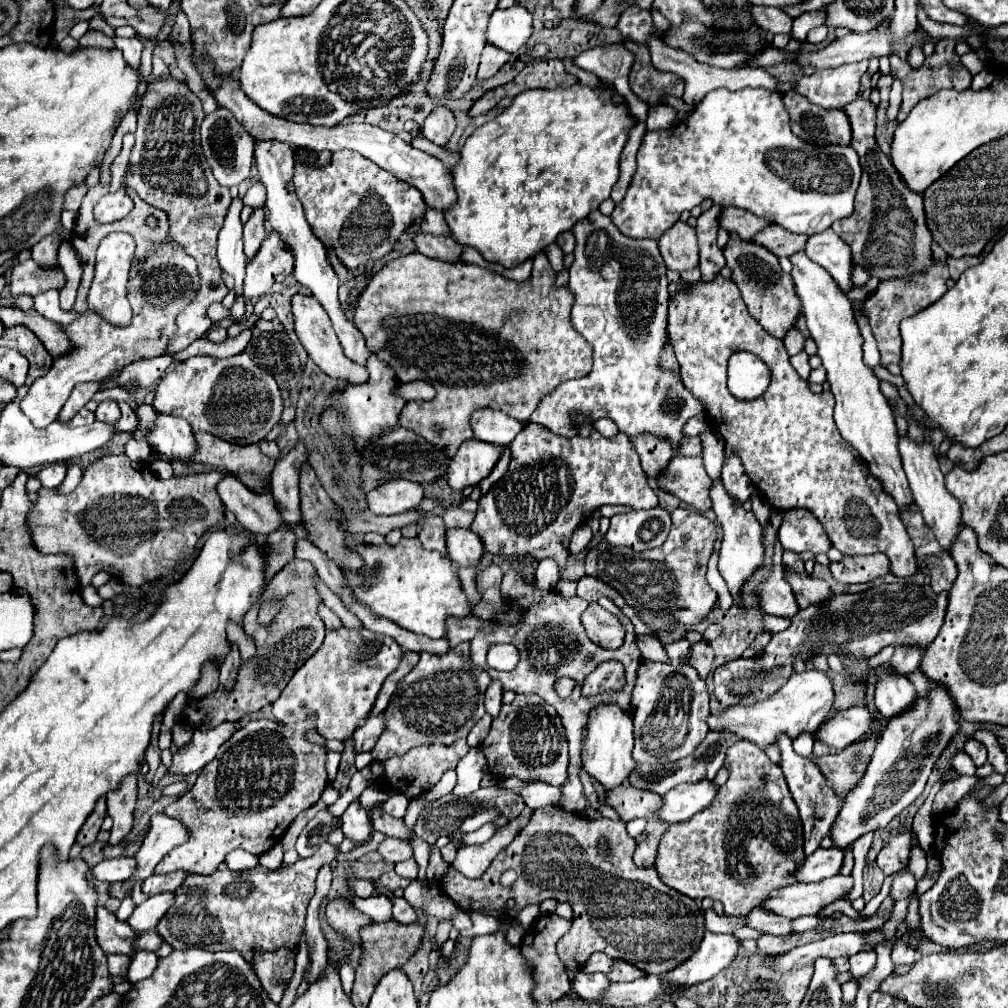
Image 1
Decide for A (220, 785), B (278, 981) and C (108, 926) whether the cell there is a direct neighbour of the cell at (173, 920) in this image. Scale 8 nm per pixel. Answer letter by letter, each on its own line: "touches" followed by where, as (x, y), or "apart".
A: touches (203, 874)
B: touches (271, 950)
C: apart

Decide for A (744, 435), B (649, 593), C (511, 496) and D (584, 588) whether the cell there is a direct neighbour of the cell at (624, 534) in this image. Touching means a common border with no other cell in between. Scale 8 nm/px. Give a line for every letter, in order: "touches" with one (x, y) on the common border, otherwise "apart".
A: apart
B: touches (645, 550)
C: touches (645, 508)
D: apart

